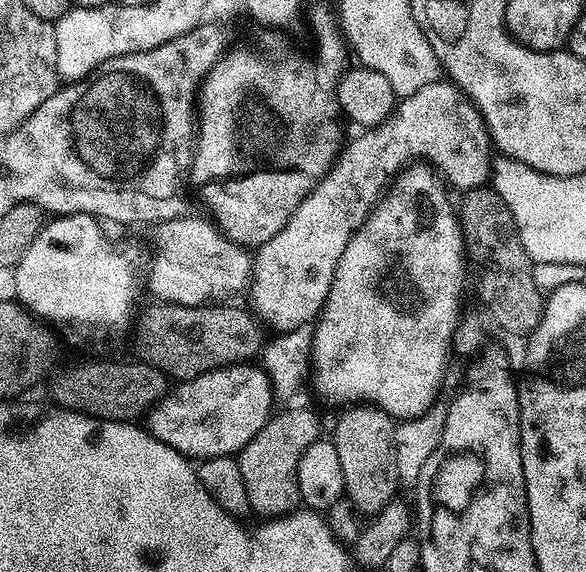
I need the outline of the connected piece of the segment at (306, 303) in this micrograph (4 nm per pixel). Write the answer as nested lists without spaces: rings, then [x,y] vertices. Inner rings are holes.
[[[444,78],[403,97],[388,119],[359,134],[361,136],[356,136],[353,140],[351,137],[341,147],[336,163],[320,180],[318,187],[298,206],[288,224],[278,234],[274,234],[270,242],[259,245],[257,252],[260,253],[255,253],[250,277],[250,308],[260,324],[269,324],[273,333],[289,332],[311,325],[319,317],[328,297],[336,267],[342,258],[342,250],[346,250],[352,233],[364,225],[364,220],[372,213],[393,177],[409,162],[432,156],[431,163],[438,169],[441,177],[453,189],[460,188],[459,190],[487,185],[494,171],[492,133],[475,104],[455,84]]]

